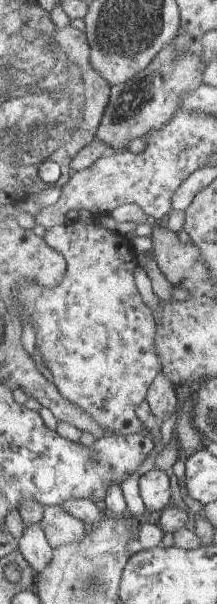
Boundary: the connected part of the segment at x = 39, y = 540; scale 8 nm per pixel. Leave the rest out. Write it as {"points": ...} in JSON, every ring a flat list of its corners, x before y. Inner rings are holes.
{"points":[[39,522,24,526,19,539,19,550,34,567,36,573,40,573,52,561,55,549,50,545,46,532]]}

